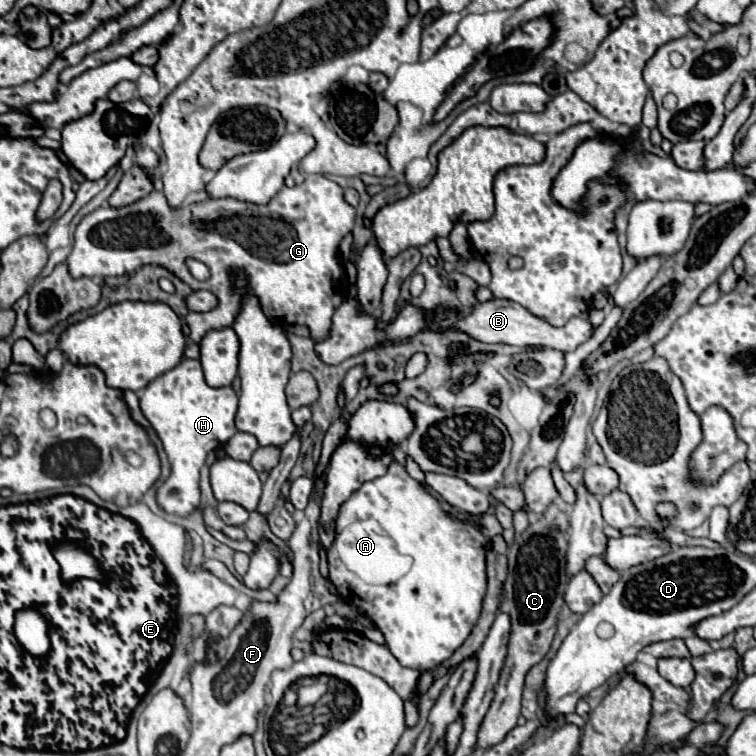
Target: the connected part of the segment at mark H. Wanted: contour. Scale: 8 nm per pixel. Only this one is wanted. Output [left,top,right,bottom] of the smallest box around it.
[140,358,238,516]

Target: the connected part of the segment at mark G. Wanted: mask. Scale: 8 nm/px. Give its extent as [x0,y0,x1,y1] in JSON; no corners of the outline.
[66,174,356,342]

